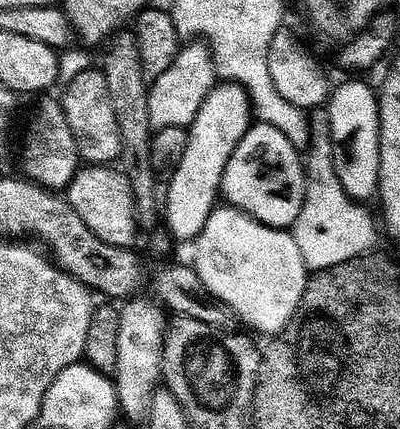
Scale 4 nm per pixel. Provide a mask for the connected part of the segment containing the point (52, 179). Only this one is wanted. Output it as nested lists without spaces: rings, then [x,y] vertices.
[[[44,96],[32,110],[28,118],[28,127],[24,130],[24,143],[20,146],[20,166],[24,169],[23,177],[27,181],[49,191],[64,192],[74,176],[82,168],[82,159],[74,132],[66,120],[66,112],[59,101],[52,96]]]

